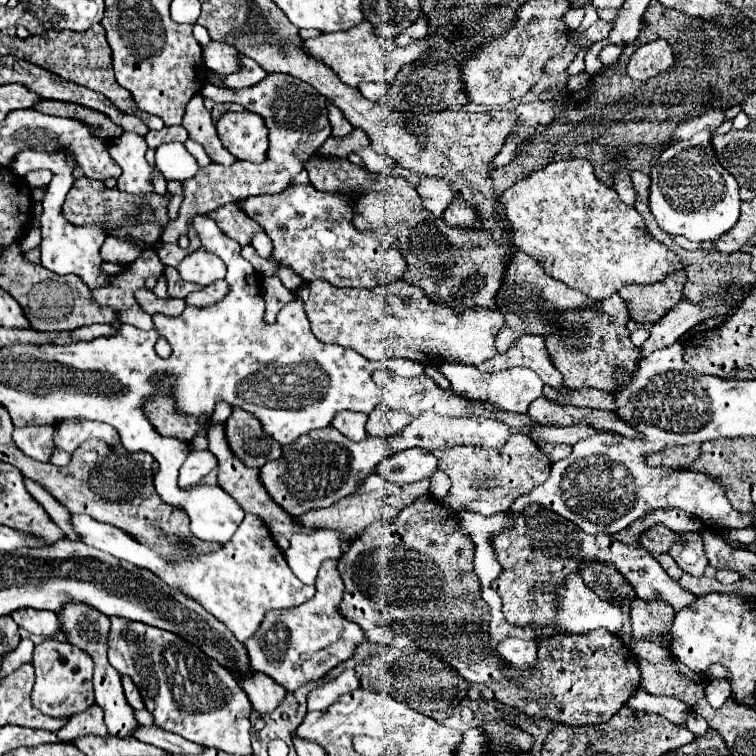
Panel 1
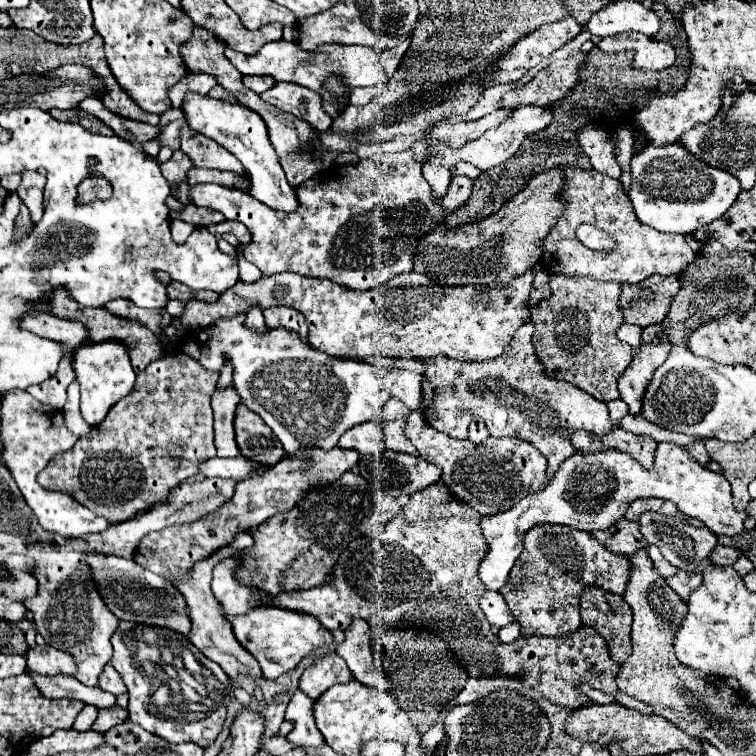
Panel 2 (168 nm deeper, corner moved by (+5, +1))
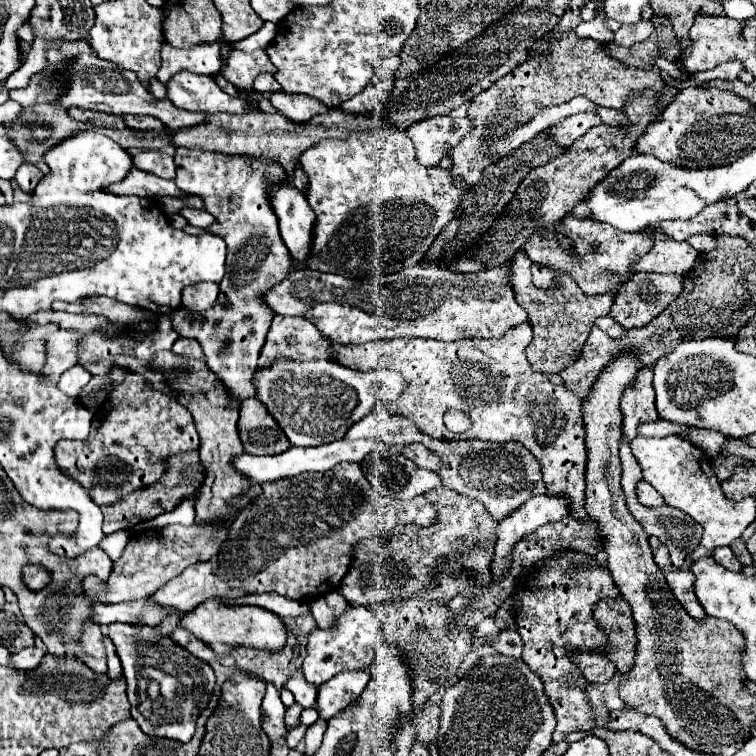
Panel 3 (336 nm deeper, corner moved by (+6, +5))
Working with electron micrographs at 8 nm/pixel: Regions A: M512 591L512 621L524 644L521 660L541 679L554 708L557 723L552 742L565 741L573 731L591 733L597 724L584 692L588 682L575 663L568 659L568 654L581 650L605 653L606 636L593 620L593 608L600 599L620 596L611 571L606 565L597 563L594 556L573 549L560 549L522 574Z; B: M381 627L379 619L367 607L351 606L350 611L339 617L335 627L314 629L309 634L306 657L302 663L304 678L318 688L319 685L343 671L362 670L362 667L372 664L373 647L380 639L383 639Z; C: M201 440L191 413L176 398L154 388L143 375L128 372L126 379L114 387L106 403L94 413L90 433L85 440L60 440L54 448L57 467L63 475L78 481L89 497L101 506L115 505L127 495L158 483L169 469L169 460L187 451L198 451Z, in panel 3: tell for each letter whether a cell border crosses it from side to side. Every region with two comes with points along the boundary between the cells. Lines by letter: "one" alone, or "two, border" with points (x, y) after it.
A: one
B: one
C: one

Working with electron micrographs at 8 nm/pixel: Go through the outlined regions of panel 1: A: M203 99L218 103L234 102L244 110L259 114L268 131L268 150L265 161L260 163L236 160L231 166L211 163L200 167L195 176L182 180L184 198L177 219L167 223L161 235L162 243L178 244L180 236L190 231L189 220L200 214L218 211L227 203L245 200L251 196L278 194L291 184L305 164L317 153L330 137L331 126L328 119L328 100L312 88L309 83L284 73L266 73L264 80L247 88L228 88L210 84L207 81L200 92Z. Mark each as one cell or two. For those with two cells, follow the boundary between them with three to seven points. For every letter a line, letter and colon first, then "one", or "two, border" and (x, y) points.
A: one

